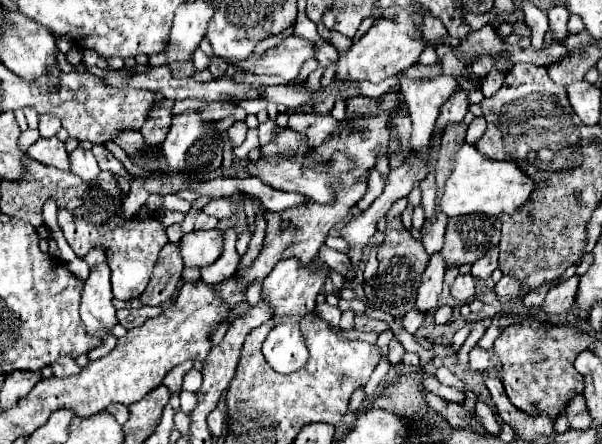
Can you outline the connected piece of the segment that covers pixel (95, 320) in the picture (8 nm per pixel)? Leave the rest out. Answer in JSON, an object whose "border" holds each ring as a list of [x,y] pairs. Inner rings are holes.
{"border":[[[104,262],[92,268],[88,280],[84,282],[80,316],[88,334],[106,338],[118,324],[112,298],[114,296],[110,290],[110,268]]]}

